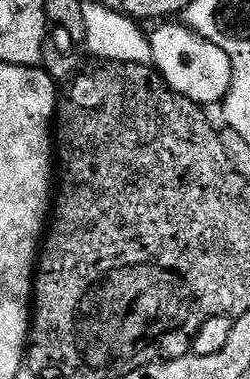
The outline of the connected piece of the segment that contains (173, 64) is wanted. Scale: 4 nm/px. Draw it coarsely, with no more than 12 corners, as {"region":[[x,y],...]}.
{"region":[[184,24],[151,33],[152,64],[175,93],[226,97],[225,51]]}

